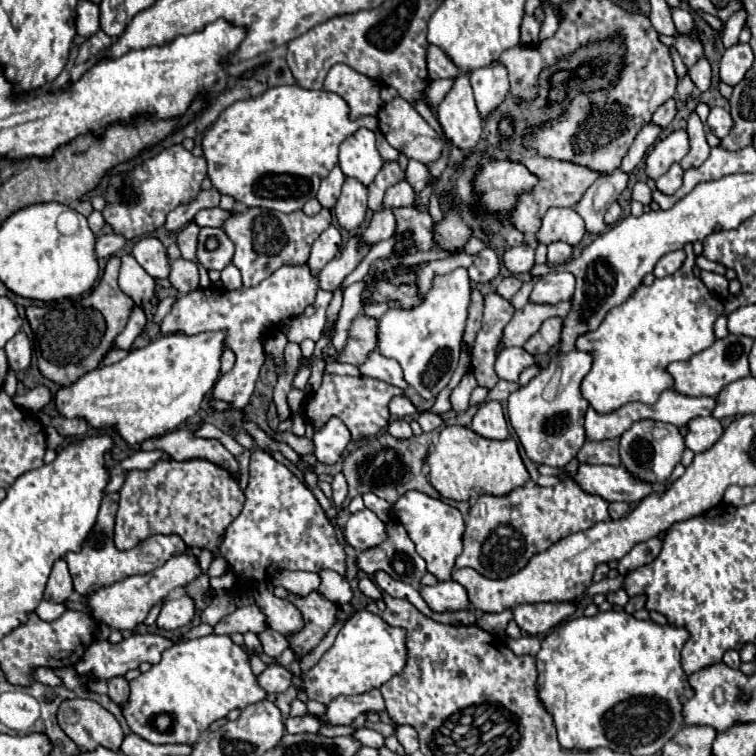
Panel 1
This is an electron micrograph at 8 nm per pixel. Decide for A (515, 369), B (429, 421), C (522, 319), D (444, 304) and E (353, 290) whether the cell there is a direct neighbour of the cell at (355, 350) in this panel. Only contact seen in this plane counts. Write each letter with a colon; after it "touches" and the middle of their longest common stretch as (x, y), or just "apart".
A: apart
B: apart
C: apart
D: touches (376, 334)
E: touches (348, 331)

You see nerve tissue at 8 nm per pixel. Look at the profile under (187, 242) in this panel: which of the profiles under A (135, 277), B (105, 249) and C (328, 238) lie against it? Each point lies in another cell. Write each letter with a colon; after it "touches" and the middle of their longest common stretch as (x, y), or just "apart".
A: apart
B: apart
C: apart

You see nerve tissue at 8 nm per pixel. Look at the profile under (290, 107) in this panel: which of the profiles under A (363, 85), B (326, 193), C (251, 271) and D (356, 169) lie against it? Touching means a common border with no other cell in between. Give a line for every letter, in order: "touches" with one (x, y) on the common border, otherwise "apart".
A: touches (347, 105)
B: touches (322, 180)
C: touches (270, 209)
D: touches (348, 136)

